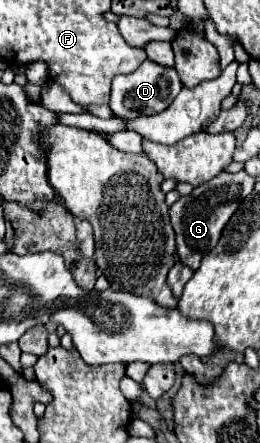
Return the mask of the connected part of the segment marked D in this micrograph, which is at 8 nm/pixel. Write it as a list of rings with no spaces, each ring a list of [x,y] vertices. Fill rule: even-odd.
[[[144,60],[134,72],[116,76],[112,80],[112,92],[110,92],[110,110],[116,116],[126,116],[128,120],[134,120],[134,116],[150,116],[164,112],[172,100],[182,90],[182,82],[174,68],[162,68],[160,64],[154,64],[152,60]]]

